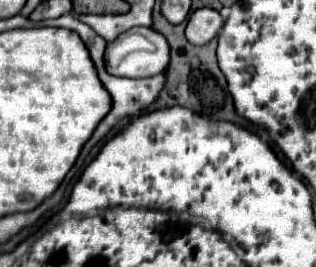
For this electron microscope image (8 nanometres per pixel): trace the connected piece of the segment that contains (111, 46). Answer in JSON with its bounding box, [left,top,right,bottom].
[104,27,168,79]

